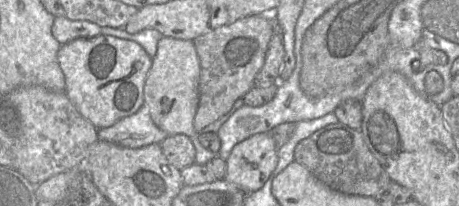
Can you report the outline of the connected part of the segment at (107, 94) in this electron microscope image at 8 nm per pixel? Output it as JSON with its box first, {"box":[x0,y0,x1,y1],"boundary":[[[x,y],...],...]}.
{"box":[57,34,152,130],"boundary":[[[101,34],[62,45],[57,59],[65,77],[65,94],[98,130],[135,114],[143,106],[144,85],[152,58],[138,43]]]}

